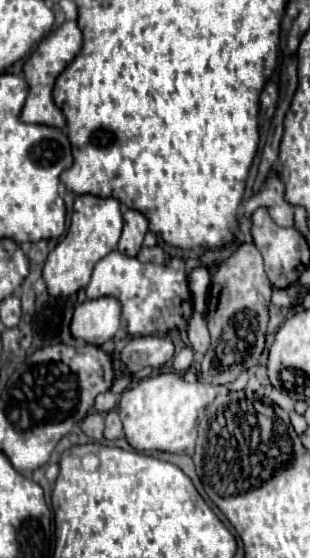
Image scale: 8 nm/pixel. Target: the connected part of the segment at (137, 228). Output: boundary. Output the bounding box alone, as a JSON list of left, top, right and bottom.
[118,207,148,257]

